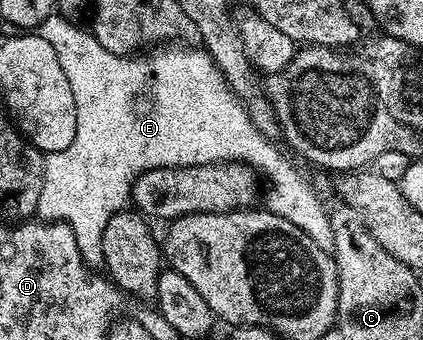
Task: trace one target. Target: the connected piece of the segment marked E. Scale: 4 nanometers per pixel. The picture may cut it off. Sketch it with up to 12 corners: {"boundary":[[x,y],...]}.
{"boundary":[[44,30],[77,107],[37,213],[88,267],[146,169],[249,165],[333,250],[314,189],[199,47]]}

